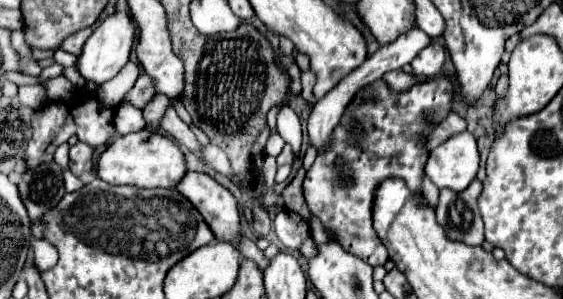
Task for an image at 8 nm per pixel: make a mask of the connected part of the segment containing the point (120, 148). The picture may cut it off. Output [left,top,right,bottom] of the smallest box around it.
[96,129,186,187]

